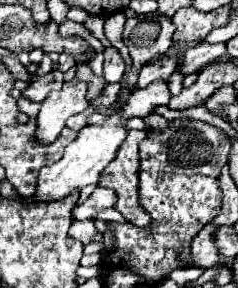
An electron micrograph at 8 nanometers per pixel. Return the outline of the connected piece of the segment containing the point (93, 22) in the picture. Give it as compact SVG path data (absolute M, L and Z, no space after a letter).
M89 16L87 22L85 22L85 28L87 28L93 36L97 36L97 38L103 42L105 48L109 48L109 40L105 38L105 32L103 32L103 20L101 20L101 18L97 18L97 16Z

